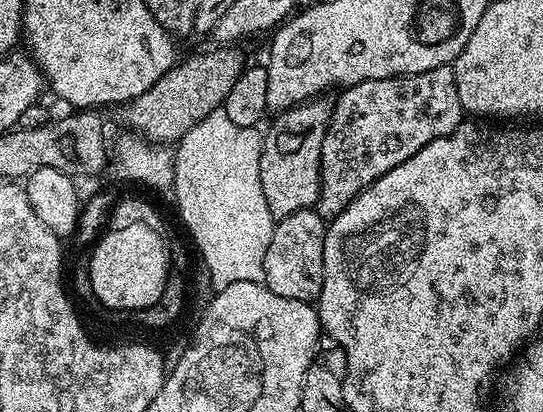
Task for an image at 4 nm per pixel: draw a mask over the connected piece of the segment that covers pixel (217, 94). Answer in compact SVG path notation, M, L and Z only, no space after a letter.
M236 48L212 49L216 50L208 50L205 54L192 54L189 58L181 57L154 85L146 88L146 92L142 92L130 102L123 103L122 110L127 129L139 137L147 138L153 144L175 144L182 136L186 136L186 132L190 132L190 128L194 128L194 124L202 121L203 117L221 109L226 100L226 92L234 88L234 80L238 80L245 63L240 62L240 54Z

